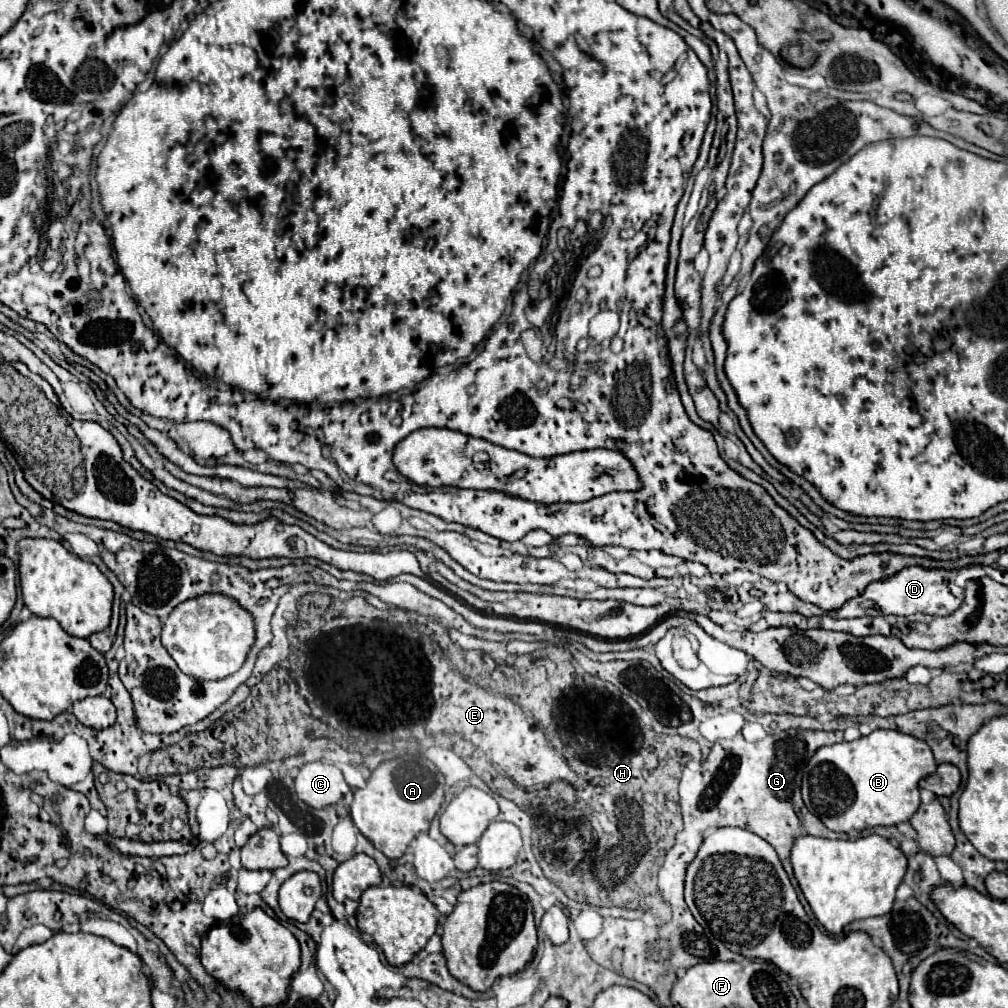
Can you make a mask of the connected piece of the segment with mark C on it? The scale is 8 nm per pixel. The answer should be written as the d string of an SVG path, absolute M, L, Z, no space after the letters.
M311 761L299 769L295 777L295 791L301 801L321 809L337 803L347 791L351 791L351 787L335 765Z

